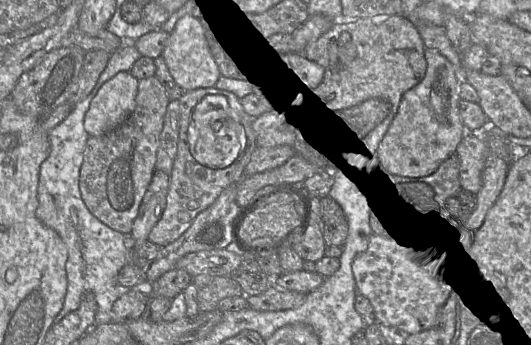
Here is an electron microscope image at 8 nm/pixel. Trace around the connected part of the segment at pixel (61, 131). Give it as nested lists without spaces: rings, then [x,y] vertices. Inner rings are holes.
[[[134,42],[124,43],[112,53],[92,92],[74,105],[69,115],[49,133],[50,154],[40,167],[36,217],[45,226],[56,231],[68,248],[65,266],[67,291],[63,308],[55,317],[54,323],[78,309],[86,292],[95,295],[98,305],[95,324],[110,323],[113,321],[112,307],[123,291],[118,285],[118,274],[130,261],[130,238],[108,227],[89,211],[81,197],[79,177],[86,142],[90,137],[84,128],[84,118],[92,99],[100,87],[117,73],[130,72],[141,56]]]

